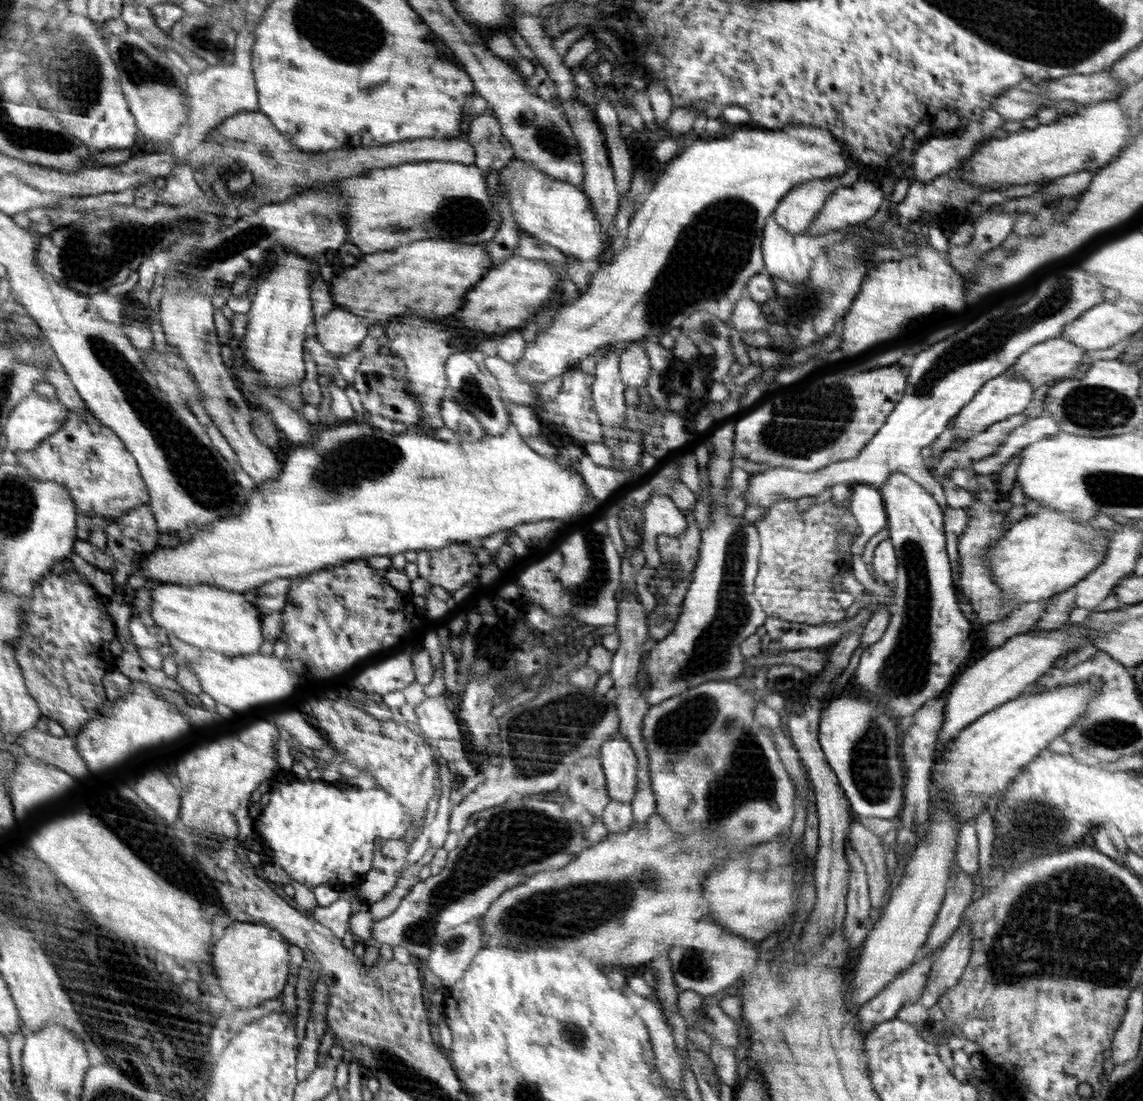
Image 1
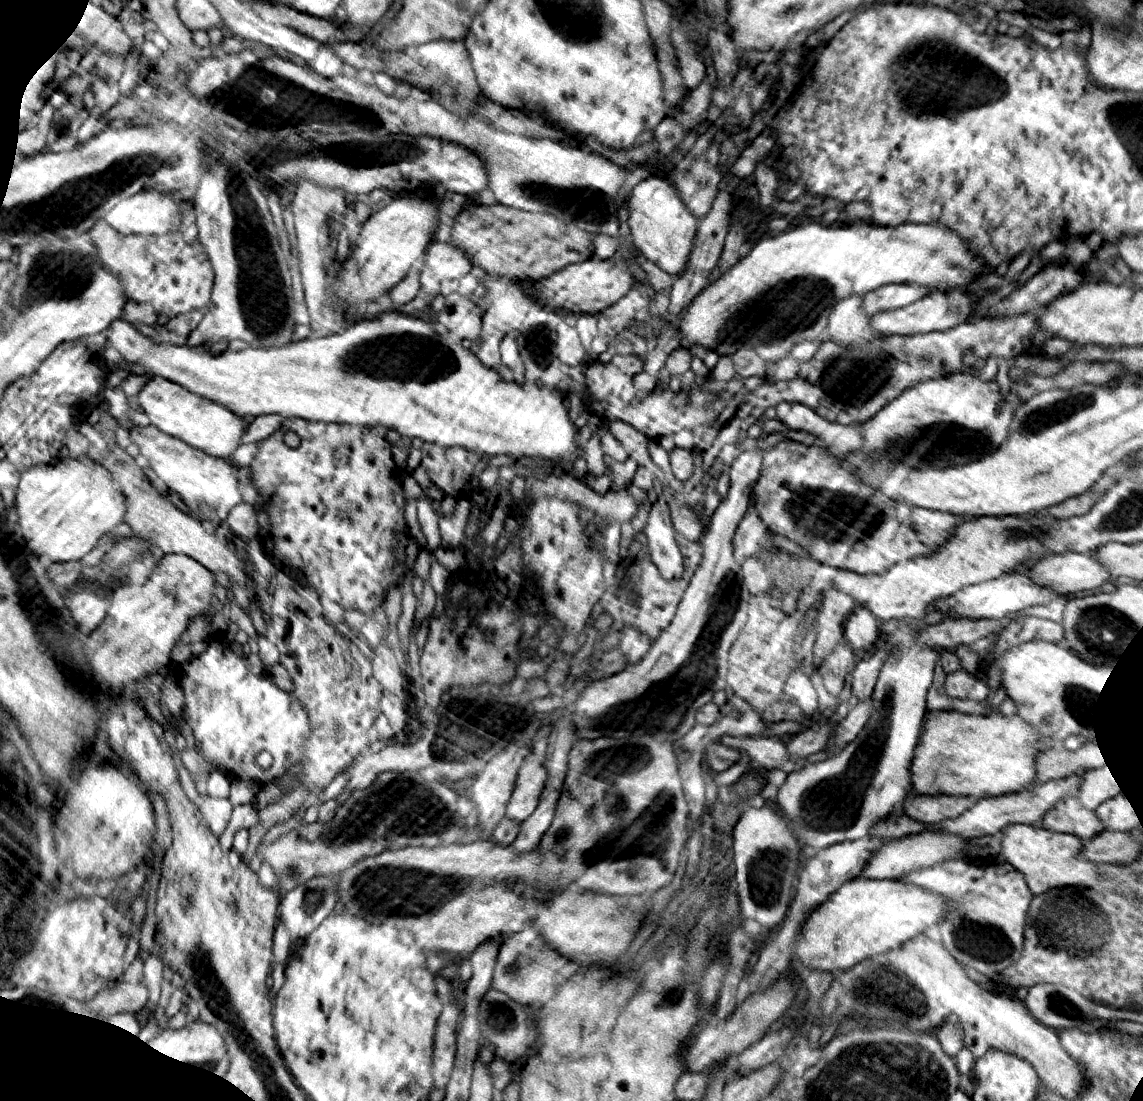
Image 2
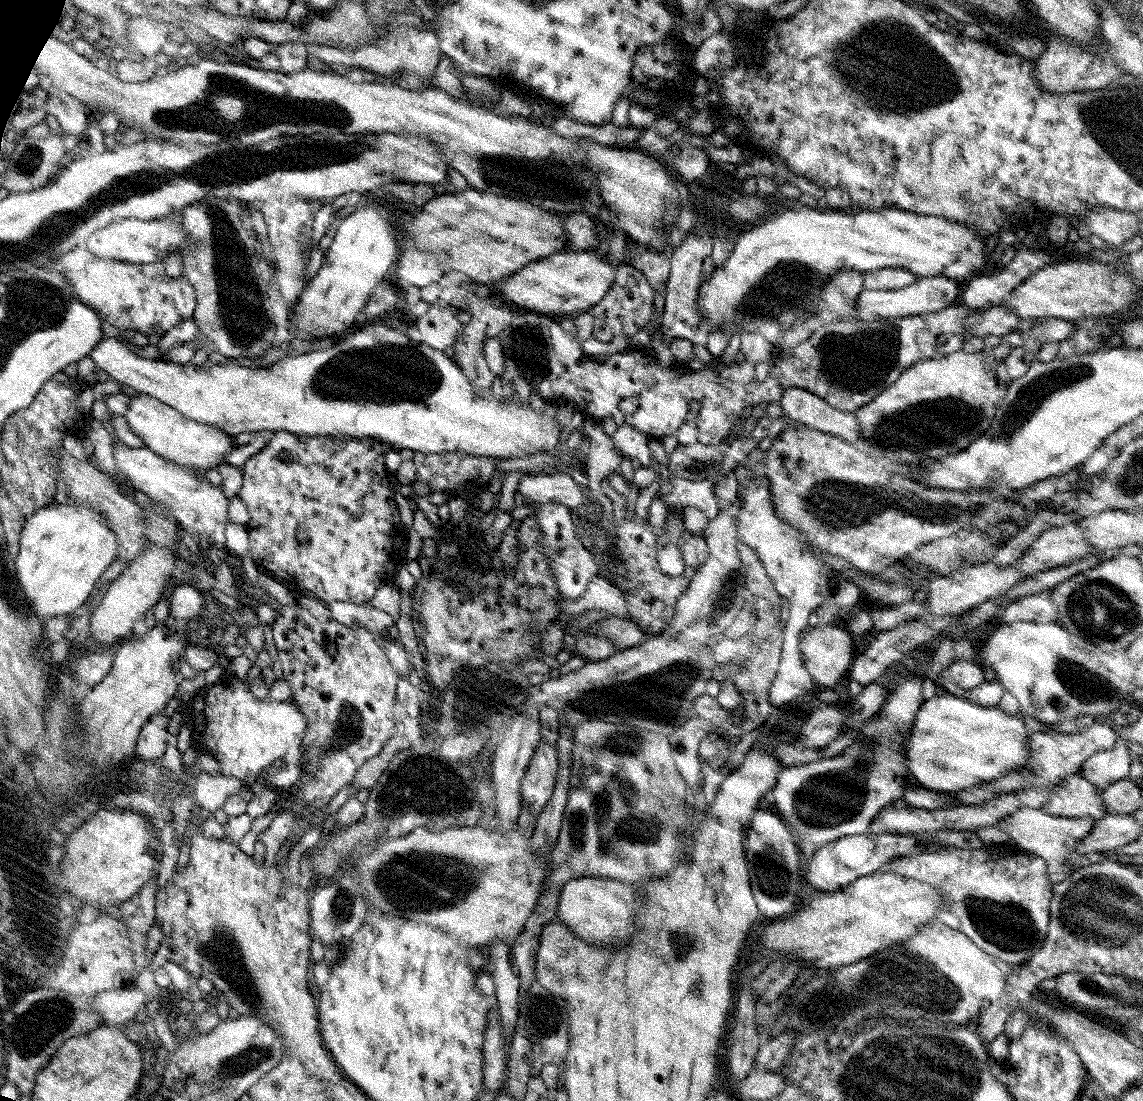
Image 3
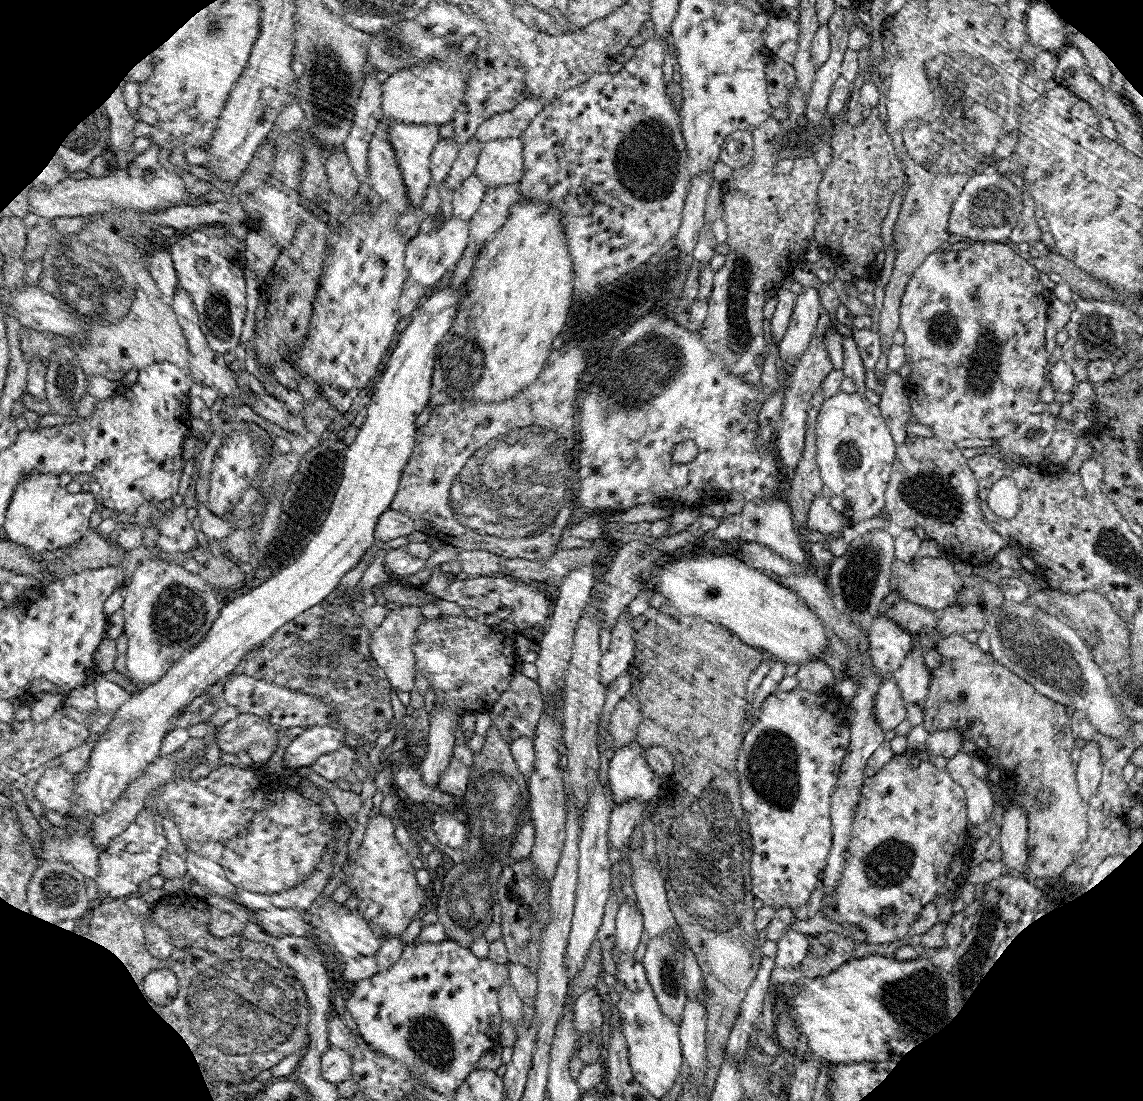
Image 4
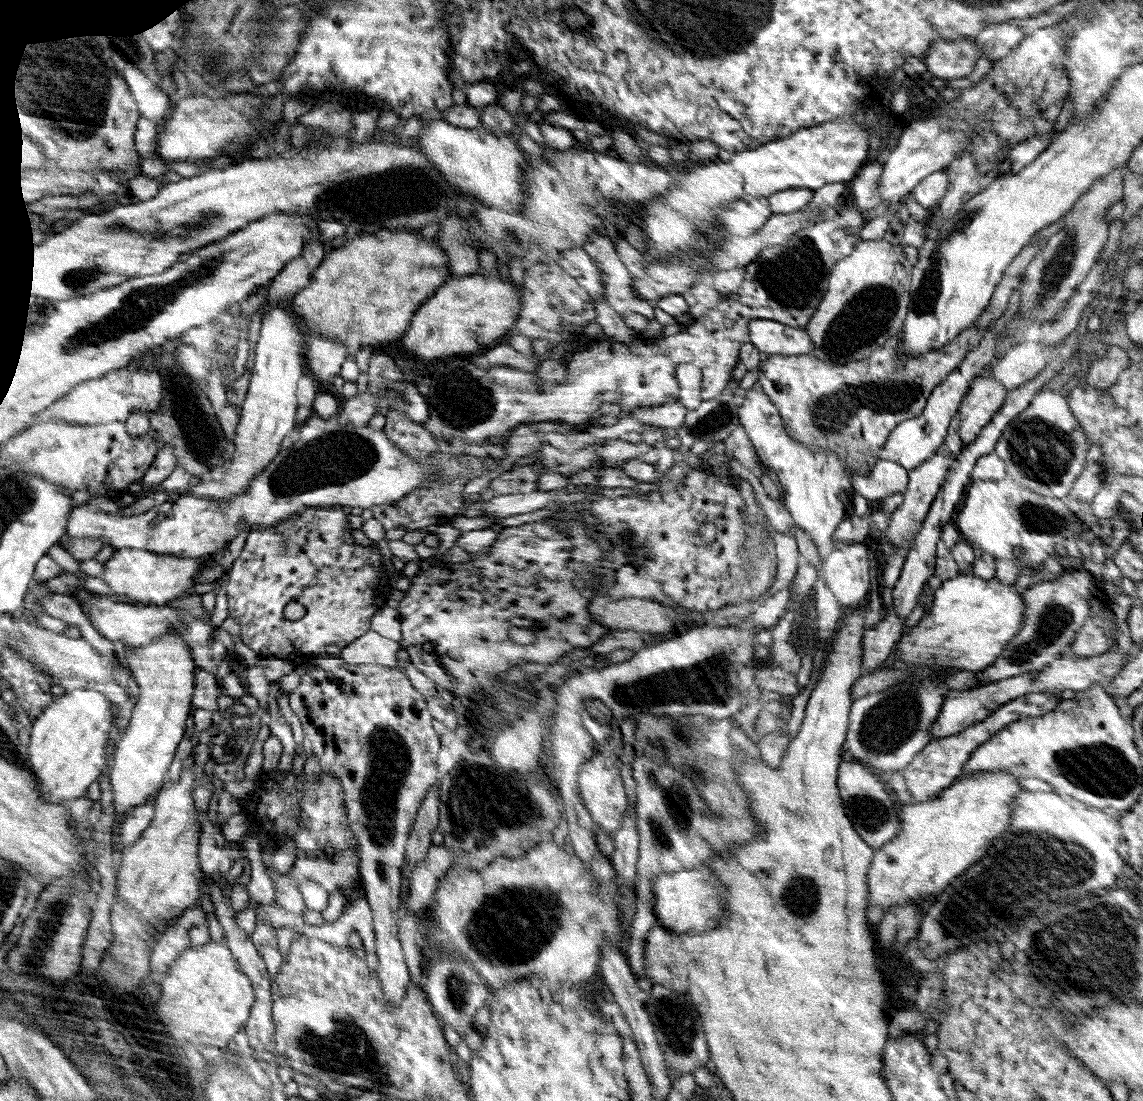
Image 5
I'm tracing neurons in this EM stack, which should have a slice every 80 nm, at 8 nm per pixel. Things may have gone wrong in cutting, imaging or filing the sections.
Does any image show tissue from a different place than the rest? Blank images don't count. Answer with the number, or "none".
4

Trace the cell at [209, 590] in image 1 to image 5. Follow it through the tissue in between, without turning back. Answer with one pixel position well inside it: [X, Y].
[150, 579]

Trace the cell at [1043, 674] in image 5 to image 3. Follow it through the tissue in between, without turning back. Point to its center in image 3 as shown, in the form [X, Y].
[1054, 839]

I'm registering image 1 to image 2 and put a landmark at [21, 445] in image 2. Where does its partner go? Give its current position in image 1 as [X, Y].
[69, 712]

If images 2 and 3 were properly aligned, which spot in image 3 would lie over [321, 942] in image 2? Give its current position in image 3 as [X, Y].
[363, 938]

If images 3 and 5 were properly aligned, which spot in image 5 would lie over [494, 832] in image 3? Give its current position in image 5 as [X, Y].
[576, 845]

